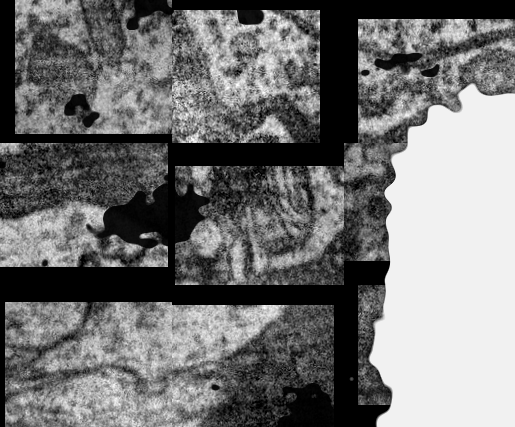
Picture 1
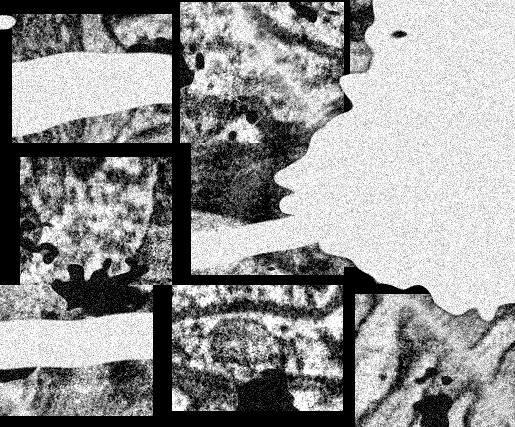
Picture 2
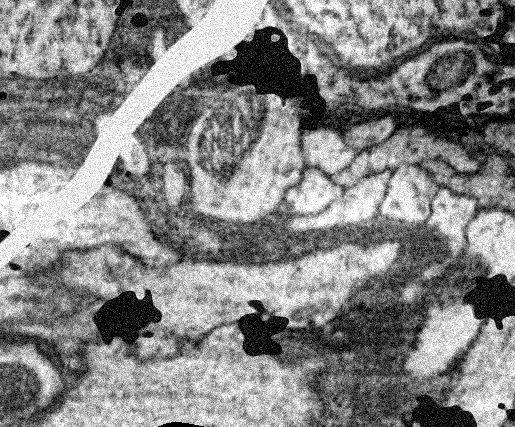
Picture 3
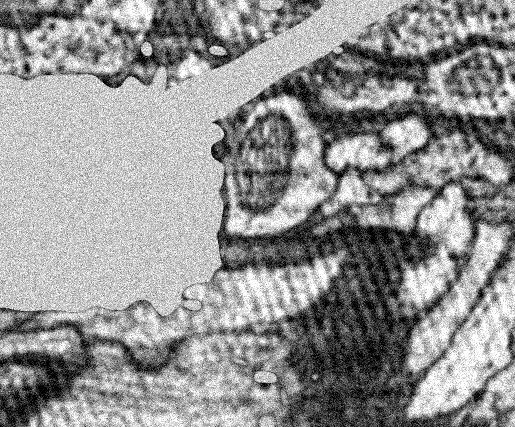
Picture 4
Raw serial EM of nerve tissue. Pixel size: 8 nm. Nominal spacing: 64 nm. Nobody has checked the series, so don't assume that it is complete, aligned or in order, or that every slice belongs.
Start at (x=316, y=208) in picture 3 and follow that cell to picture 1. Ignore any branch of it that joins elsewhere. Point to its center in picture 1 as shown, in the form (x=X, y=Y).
(x=354, y=168)

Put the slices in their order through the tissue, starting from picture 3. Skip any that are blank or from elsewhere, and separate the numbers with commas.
3, 4, 2, 1

